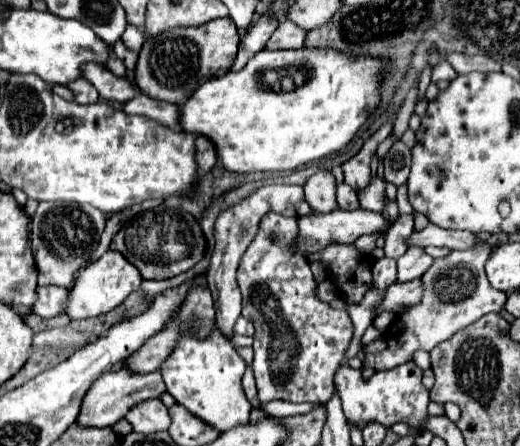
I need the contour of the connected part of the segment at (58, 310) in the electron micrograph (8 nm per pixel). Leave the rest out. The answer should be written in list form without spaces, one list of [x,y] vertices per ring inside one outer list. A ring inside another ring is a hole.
[[[40,286],[38,288],[38,300],[32,306],[32,312],[42,318],[54,318],[64,314],[66,310],[66,288],[58,286]]]

